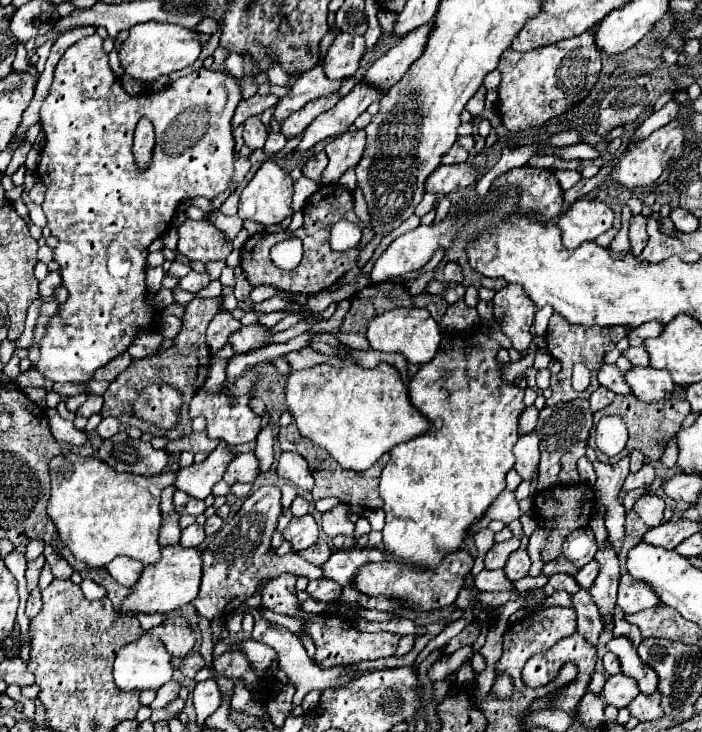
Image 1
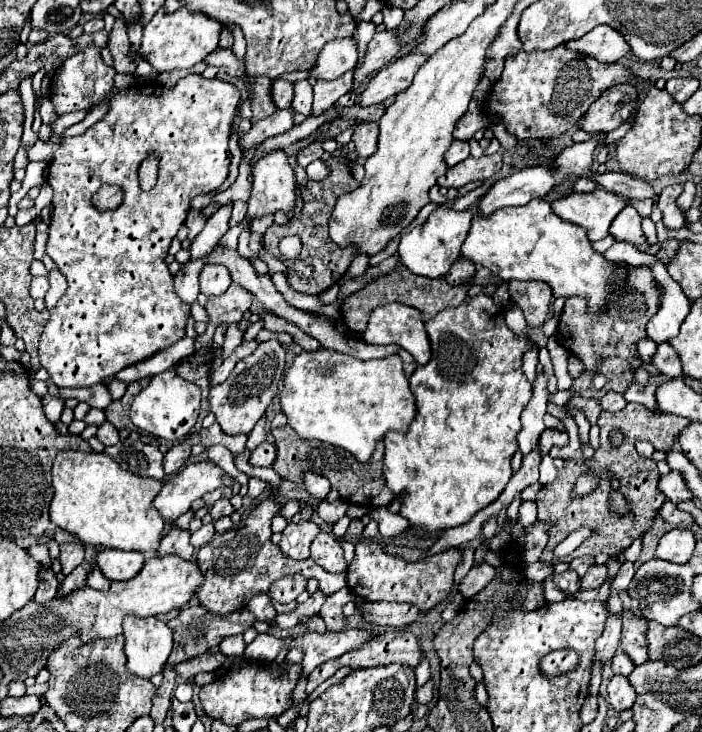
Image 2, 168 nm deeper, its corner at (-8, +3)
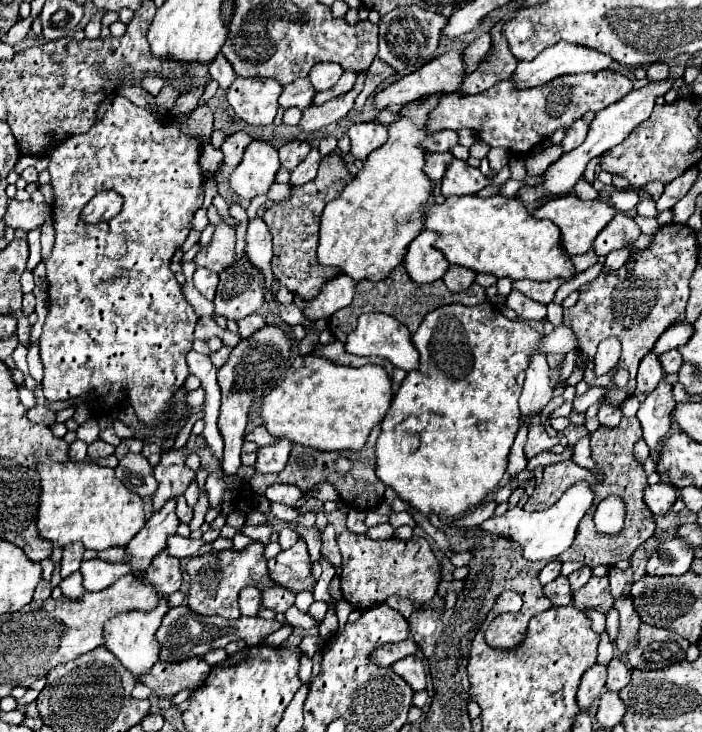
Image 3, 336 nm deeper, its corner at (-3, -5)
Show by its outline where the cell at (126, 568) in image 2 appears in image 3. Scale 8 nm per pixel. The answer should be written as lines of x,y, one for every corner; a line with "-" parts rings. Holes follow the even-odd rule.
83,560
81,562
81,576
83,576
83,588
87,592
97,592
107,588
109,584
117,582
121,576
129,574
129,564
125,562
117,562
117,564
109,564
103,560

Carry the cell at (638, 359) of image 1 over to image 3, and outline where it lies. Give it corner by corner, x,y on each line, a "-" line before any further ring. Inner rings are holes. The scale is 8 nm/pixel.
671,350
671,352
661,354
661,356
659,356
659,360
661,360
663,370
665,370
667,374
671,374
671,372
679,372
679,368
681,368
681,364
683,364
681,354
679,354
677,350

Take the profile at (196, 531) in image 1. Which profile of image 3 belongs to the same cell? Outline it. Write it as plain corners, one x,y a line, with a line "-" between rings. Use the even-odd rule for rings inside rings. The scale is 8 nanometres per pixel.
173,534
173,536
169,536
169,540
167,540
167,554
173,556
173,558
179,558
179,560
191,558
191,556
195,556
195,554
199,552
199,548
201,548
203,544
205,544
205,542
203,542
201,538
199,538
199,540
193,540
193,538
183,538
183,536

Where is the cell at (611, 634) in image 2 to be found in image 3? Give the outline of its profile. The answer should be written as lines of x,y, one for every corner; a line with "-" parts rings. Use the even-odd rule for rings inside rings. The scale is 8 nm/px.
595,664
593,668
589,668
583,678
581,678
581,684
579,684
579,690
577,690
577,704
579,704
579,710
585,712
591,702
603,692
605,688
605,666
599,666

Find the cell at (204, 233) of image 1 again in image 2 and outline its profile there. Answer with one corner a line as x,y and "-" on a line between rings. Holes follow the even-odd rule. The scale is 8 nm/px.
190,210
190,212
188,212
188,218
186,218
186,226
188,226
188,240
194,240
194,238
202,232
204,224
206,224
206,220
204,220
198,212

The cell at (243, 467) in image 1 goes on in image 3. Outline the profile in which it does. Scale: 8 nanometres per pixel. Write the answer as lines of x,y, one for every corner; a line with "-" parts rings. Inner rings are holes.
281,438
277,440
275,444
271,446
263,446
259,452
257,452
257,464
255,464
255,470
261,472
261,474
267,474
267,472
281,472
287,464
287,458
289,458
289,452
293,448
293,442

